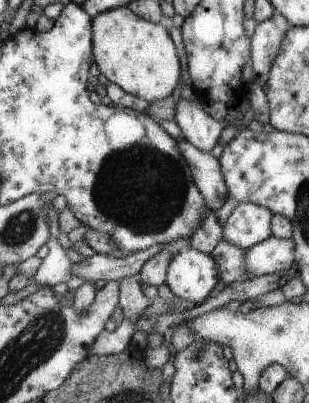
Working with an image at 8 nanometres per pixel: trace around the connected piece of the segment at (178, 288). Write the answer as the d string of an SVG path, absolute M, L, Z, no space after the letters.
M184 250L171 256L164 283L175 298L194 304L206 300L206 294L216 283L217 264L208 254L198 250Z

